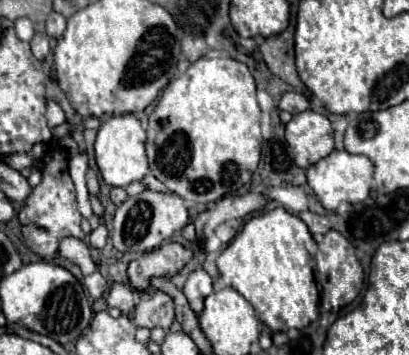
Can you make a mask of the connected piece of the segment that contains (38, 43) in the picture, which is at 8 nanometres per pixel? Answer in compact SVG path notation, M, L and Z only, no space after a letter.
M36 33L34 39L30 41L30 45L32 45L32 53L36 59L44 59L50 53L50 41L48 41L46 33Z

